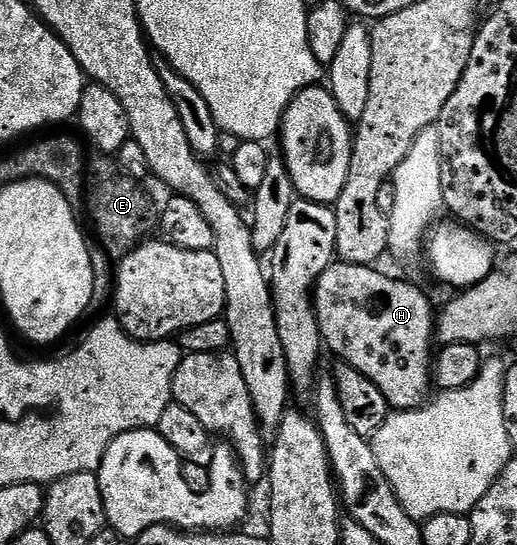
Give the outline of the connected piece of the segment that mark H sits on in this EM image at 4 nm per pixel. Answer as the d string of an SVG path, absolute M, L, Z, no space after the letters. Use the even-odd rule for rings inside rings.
M334 262L331 266L328 267L326 271L323 272L323 274L320 275L318 278L318 282L316 283L315 289L314 289L314 303L316 305L316 320L320 323L320 335L322 337L323 343L326 345L327 351L328 348L330 351L333 352L334 355L340 356L336 357L339 358L343 363L349 364L350 366L354 366L354 370L358 370L362 374L366 374L366 378L370 378L370 382L374 382L374 386L378 386L378 390L382 390L382 394L386 398L386 402L388 403L389 409L392 410L407 410L410 408L419 408L421 405L425 403L429 399L428 396L428 384L430 388L430 369L433 367L434 364L434 347L432 348L432 340L434 344L434 333L436 330L436 321L437 317L434 315L434 308L432 312L432 304L430 301L428 301L428 296L426 293L423 292L420 288L415 288L412 284L407 284L404 280L395 280L392 276L387 276L384 272L379 272L379 267L376 266L369 266L367 264L345 264L343 262Z

